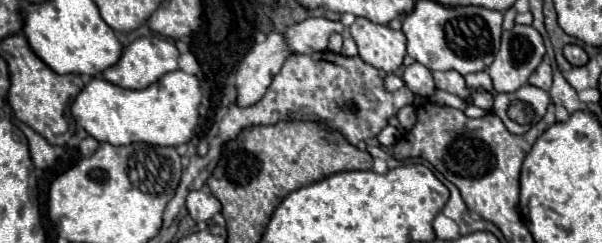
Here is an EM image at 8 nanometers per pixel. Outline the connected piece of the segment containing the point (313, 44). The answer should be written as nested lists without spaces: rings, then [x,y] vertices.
[[[321,16],[287,26],[283,30],[283,38],[293,54],[313,54],[327,50],[327,40],[335,32],[343,32],[343,24]]]

